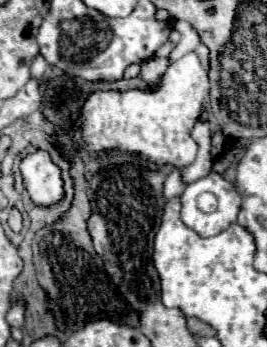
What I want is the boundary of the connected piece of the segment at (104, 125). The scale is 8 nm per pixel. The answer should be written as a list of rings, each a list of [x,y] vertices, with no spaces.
[[[195,52],[185,54],[173,62],[159,90],[127,90],[127,92],[95,92],[89,96],[83,108],[83,140],[93,152],[99,150],[129,150],[155,164],[189,166],[195,160],[197,144],[189,136],[197,116],[201,114],[201,104],[209,96],[207,70],[201,66]]]

